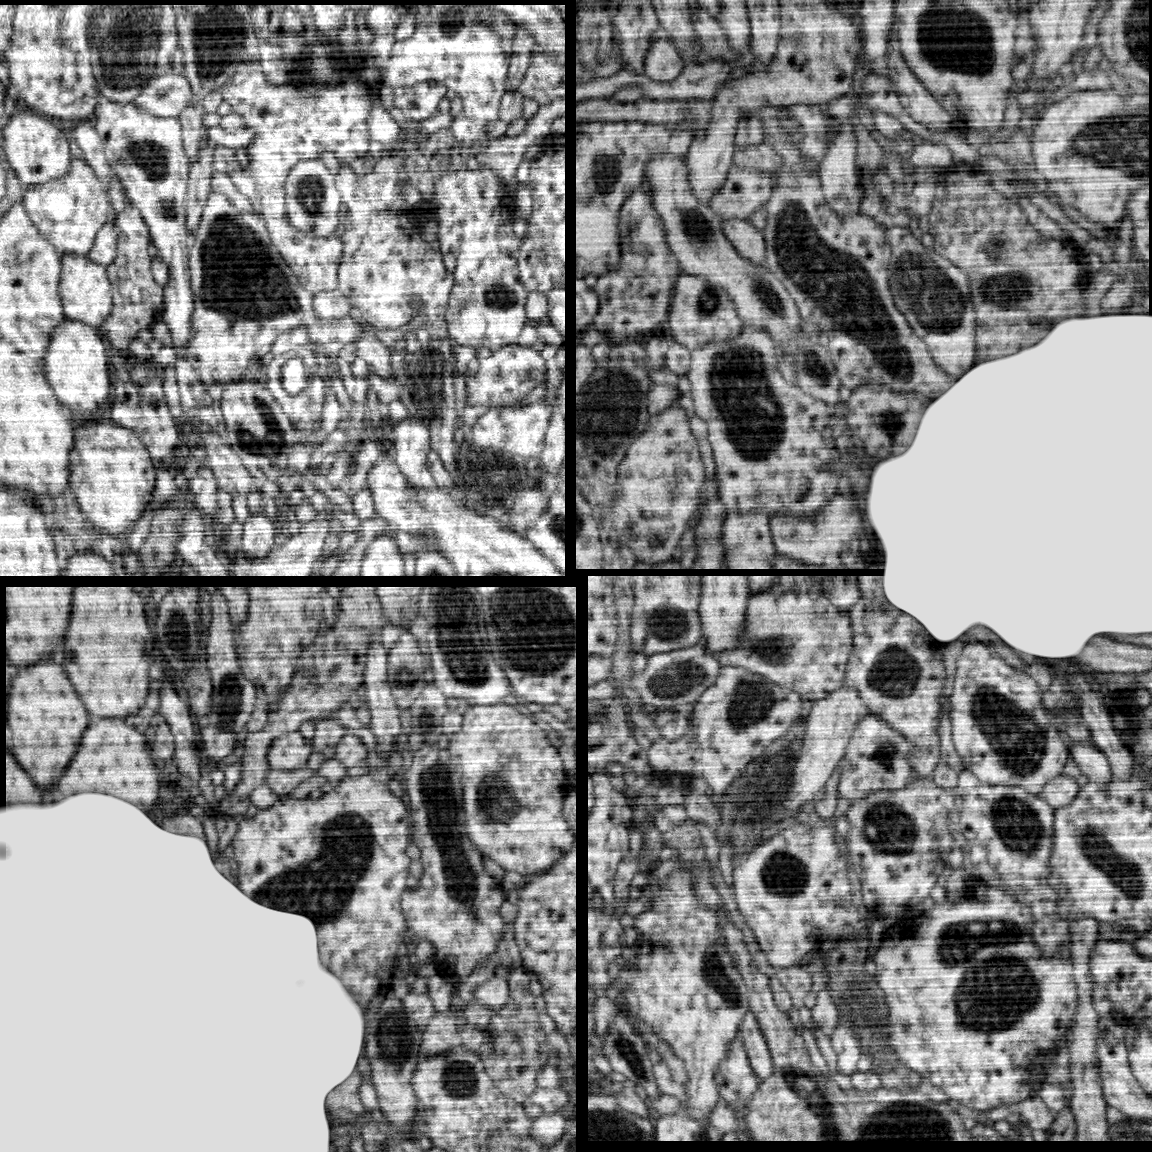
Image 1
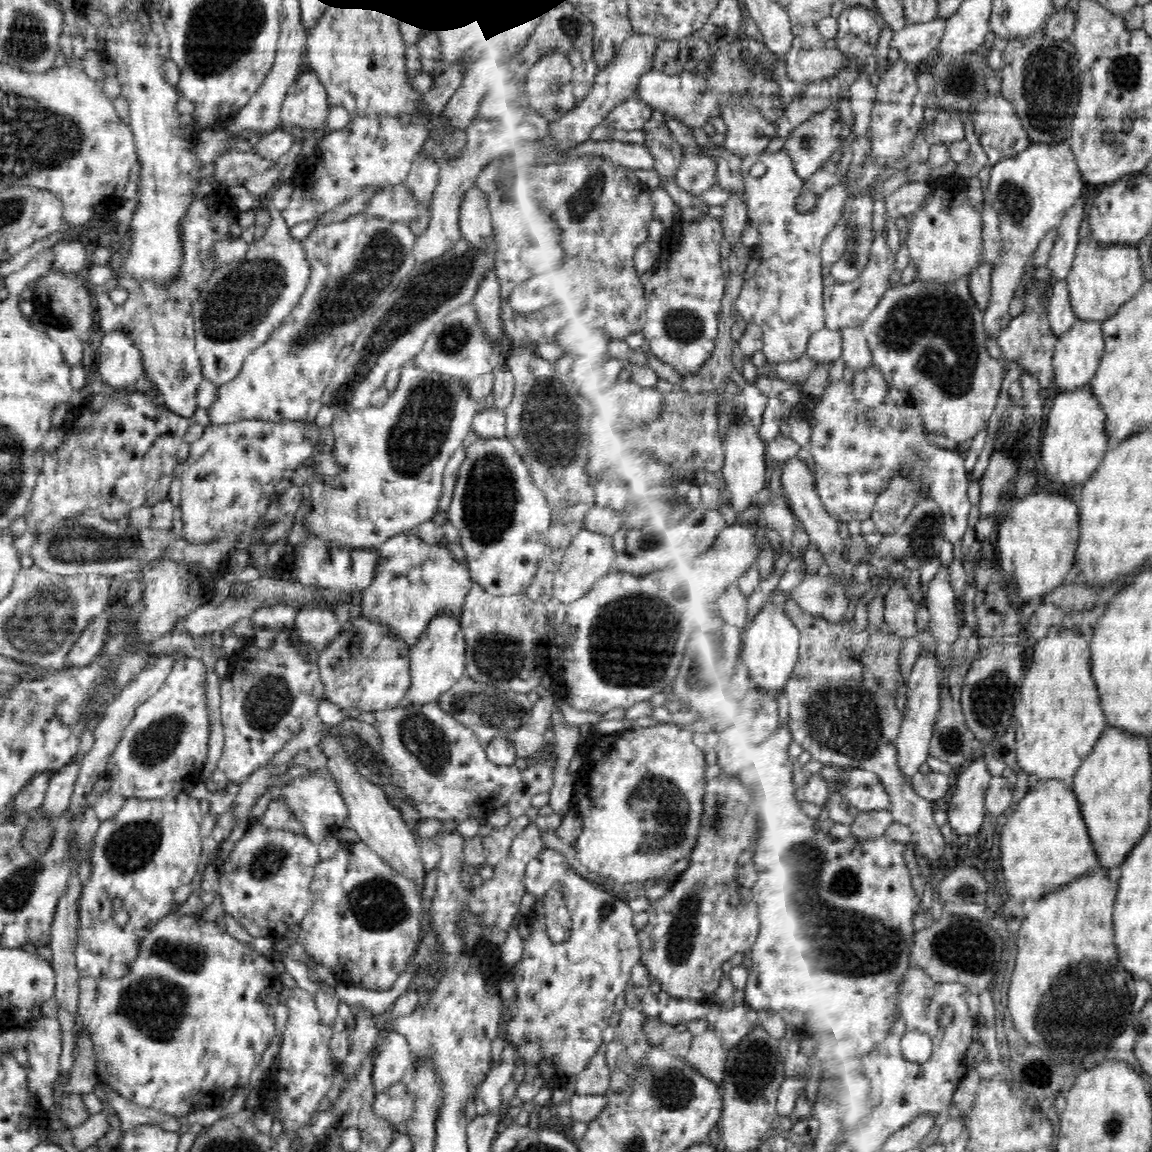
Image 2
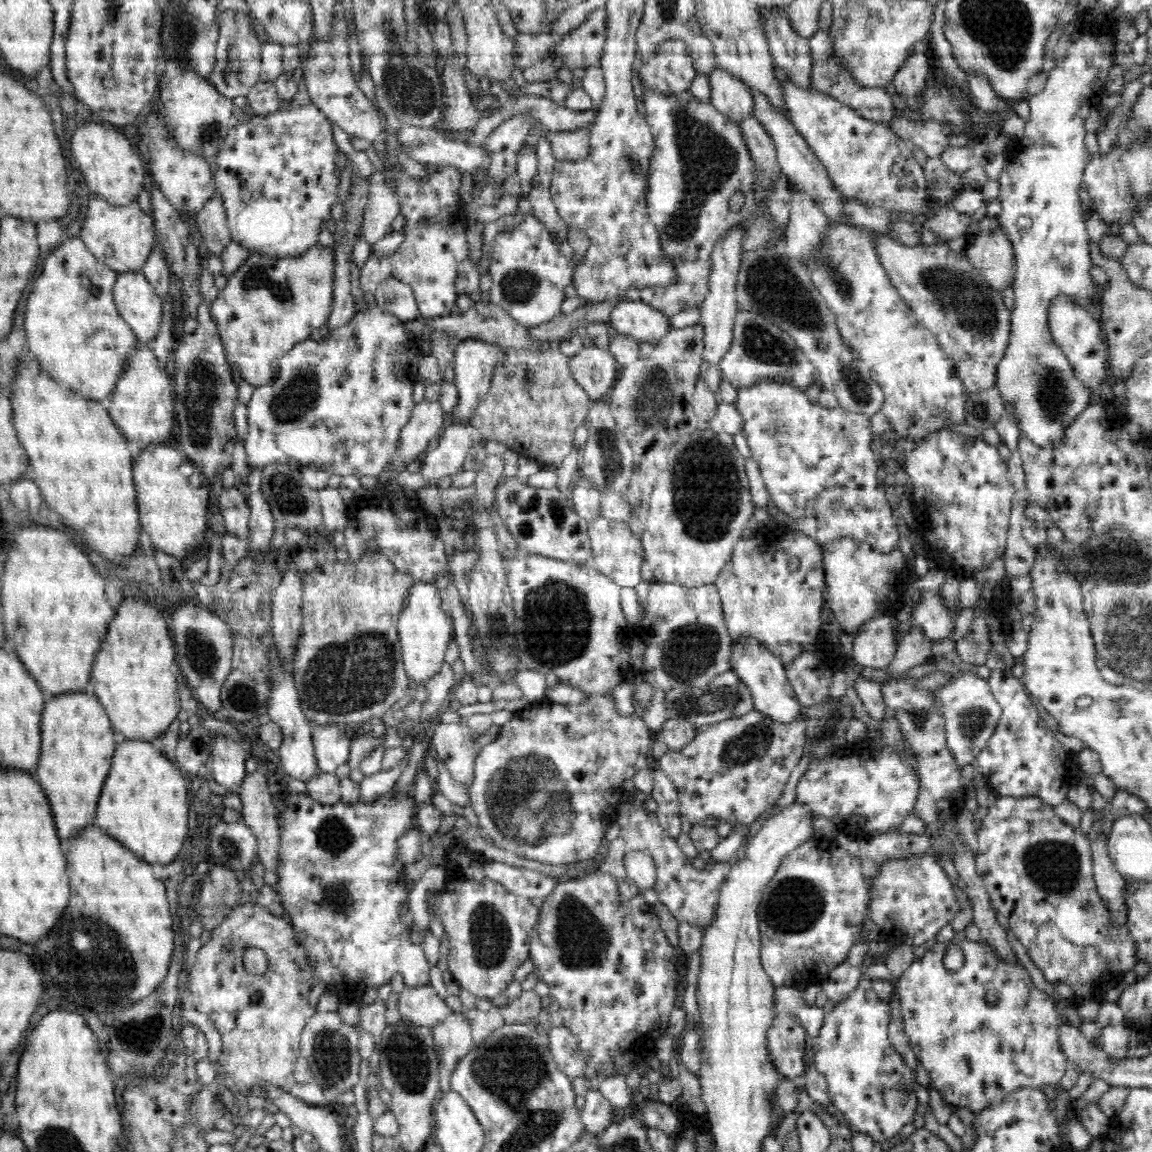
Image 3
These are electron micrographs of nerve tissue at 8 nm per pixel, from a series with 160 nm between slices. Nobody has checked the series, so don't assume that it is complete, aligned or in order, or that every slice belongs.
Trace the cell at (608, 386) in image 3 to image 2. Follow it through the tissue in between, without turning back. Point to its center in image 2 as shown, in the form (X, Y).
(629, 407)

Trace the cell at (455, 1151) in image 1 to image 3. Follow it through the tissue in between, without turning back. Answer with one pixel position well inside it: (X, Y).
(526, 1107)

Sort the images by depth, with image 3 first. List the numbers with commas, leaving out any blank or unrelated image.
3, 2, 1

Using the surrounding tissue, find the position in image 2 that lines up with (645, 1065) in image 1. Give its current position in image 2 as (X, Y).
(505, 1098)

